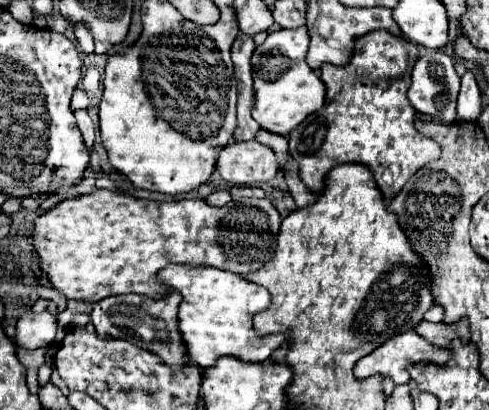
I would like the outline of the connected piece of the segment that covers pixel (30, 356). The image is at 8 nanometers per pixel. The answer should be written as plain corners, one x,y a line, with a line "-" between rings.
16,349
16,355
20,359
20,363
26,367
26,381
28,381
28,389
32,393
38,391
38,383
36,383
36,373
38,367
44,363
44,353
46,349
36,349
36,351
28,351
28,349

